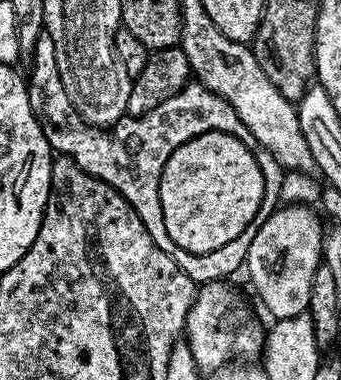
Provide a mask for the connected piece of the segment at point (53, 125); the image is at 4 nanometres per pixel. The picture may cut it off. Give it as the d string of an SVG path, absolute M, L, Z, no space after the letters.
M45 33L36 43L35 54L29 60L29 66L31 66L31 75L29 74L29 86L27 88L29 101L31 102L33 113L39 116L39 123L43 127L43 132L49 141L52 152L58 153L59 155L71 156L78 167L90 171L93 177L105 181L113 189L121 192L125 197L125 201L130 203L131 207L137 213L137 217L141 217L141 221L145 225L146 231L153 237L155 245L163 252L169 253L177 261L178 267L197 285L226 280L231 277L229 275L244 266L247 260L249 245L253 243L253 239L257 235L257 230L261 229L262 225L265 225L265 221L276 211L281 201L280 191L285 169L268 151L260 150L256 154L262 175L264 175L265 195L262 200L262 205L256 217L236 237L235 241L223 245L221 249L201 255L181 249L181 247L178 247L172 241L168 230L165 229L164 214L161 211L161 193L159 192L159 186L161 185L162 170L165 168L165 163L169 161L170 155L178 146L184 145L184 143L191 138L197 137L199 134L209 133L210 131L232 134L233 137L244 141L251 139L249 129L241 121L241 117L237 115L228 103L223 102L220 95L214 95L208 87L203 86L198 81L189 81L176 95L169 97L165 101L161 101L161 105L157 105L149 113L138 117L124 117L110 129L100 129L98 127L92 127L90 123L85 123L82 117L75 111L74 105L69 101L69 97L65 93L65 85L61 85L61 77L57 73L57 57L53 49L53 41Z

